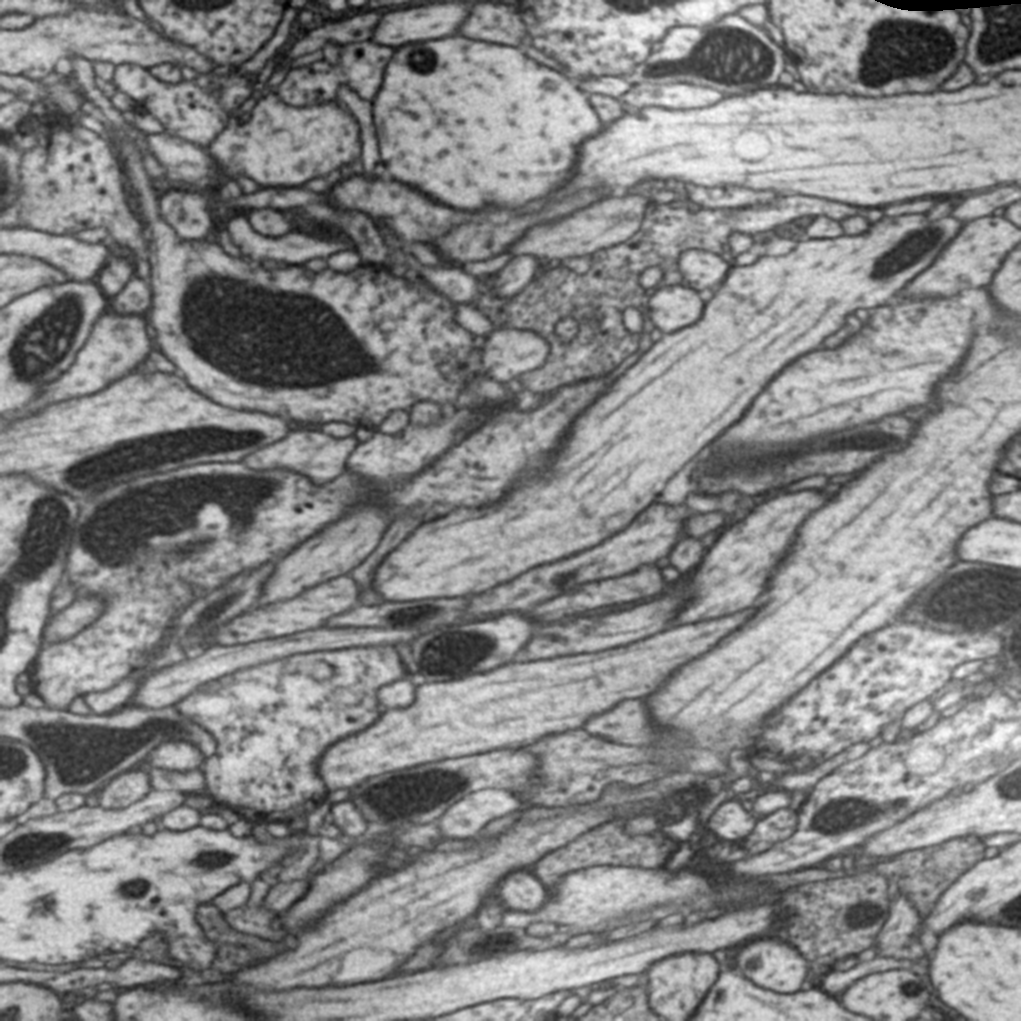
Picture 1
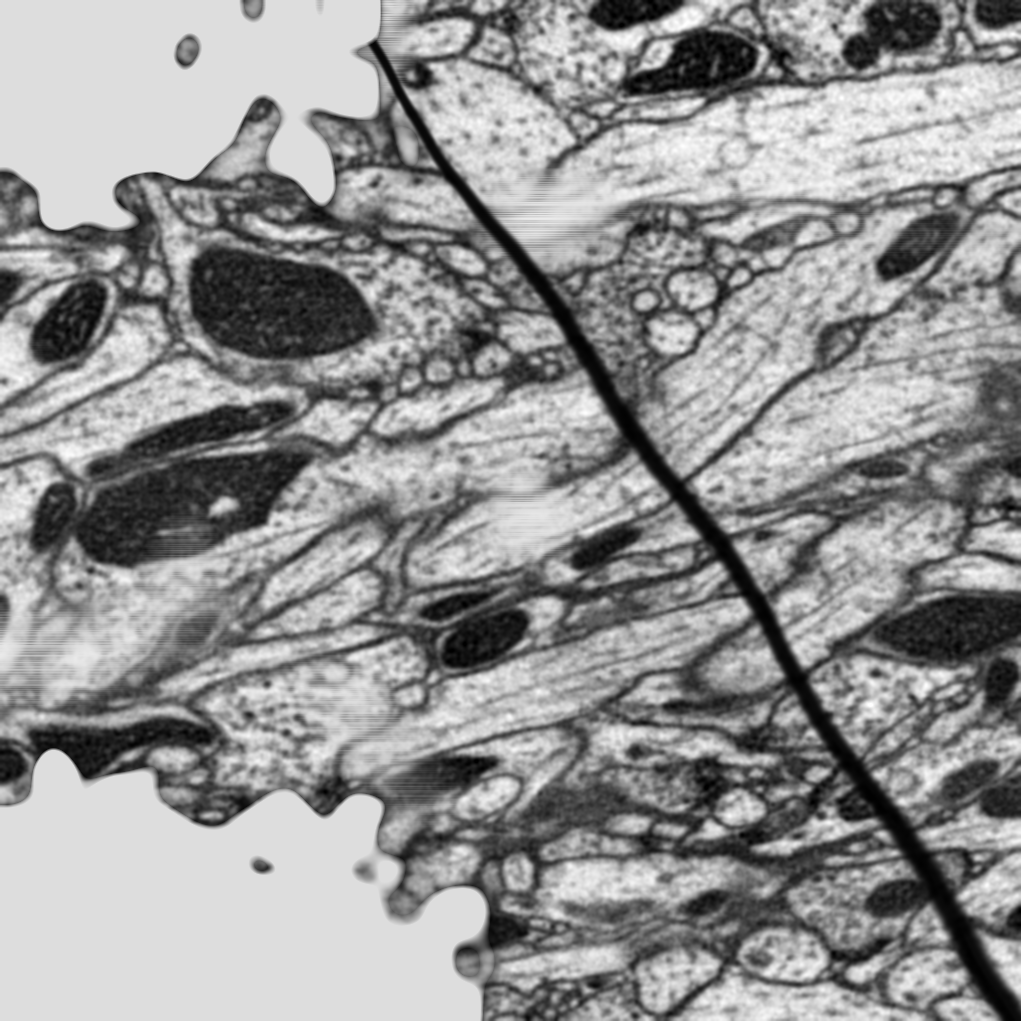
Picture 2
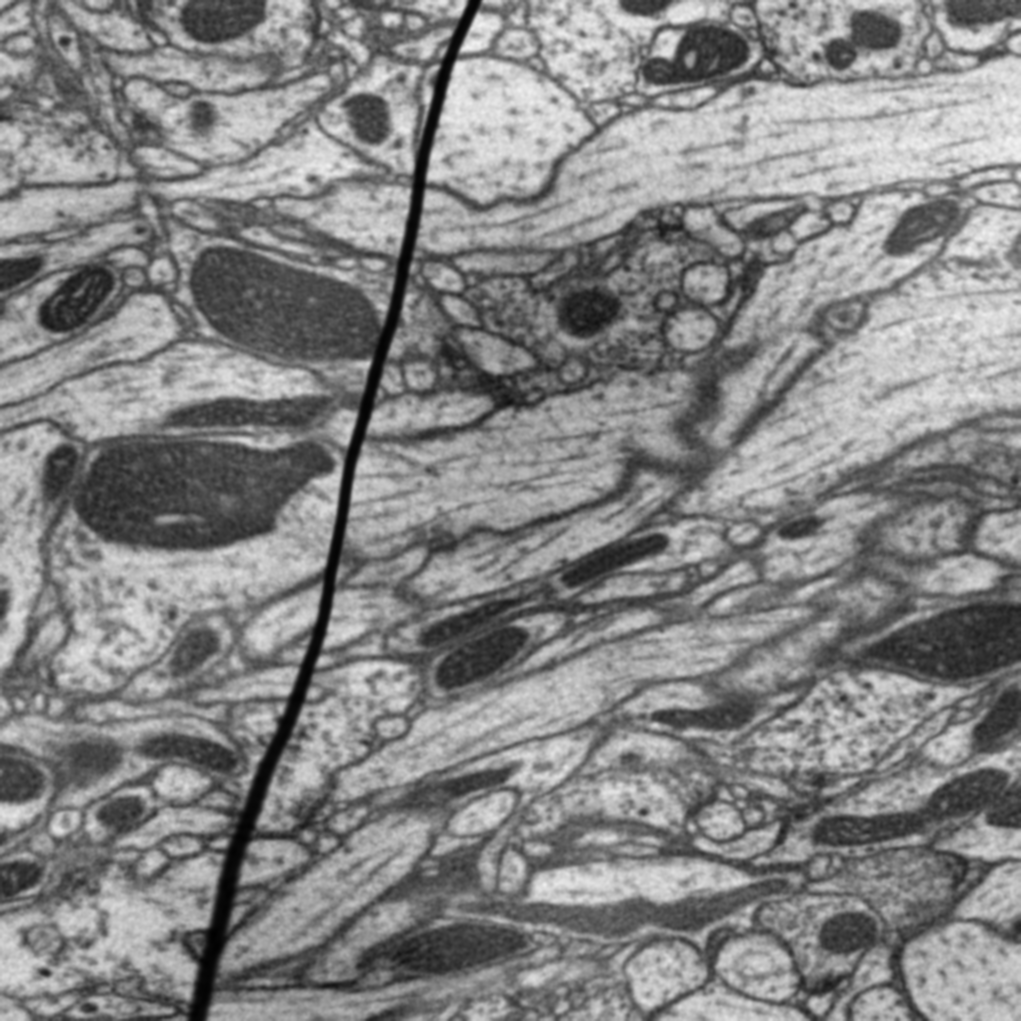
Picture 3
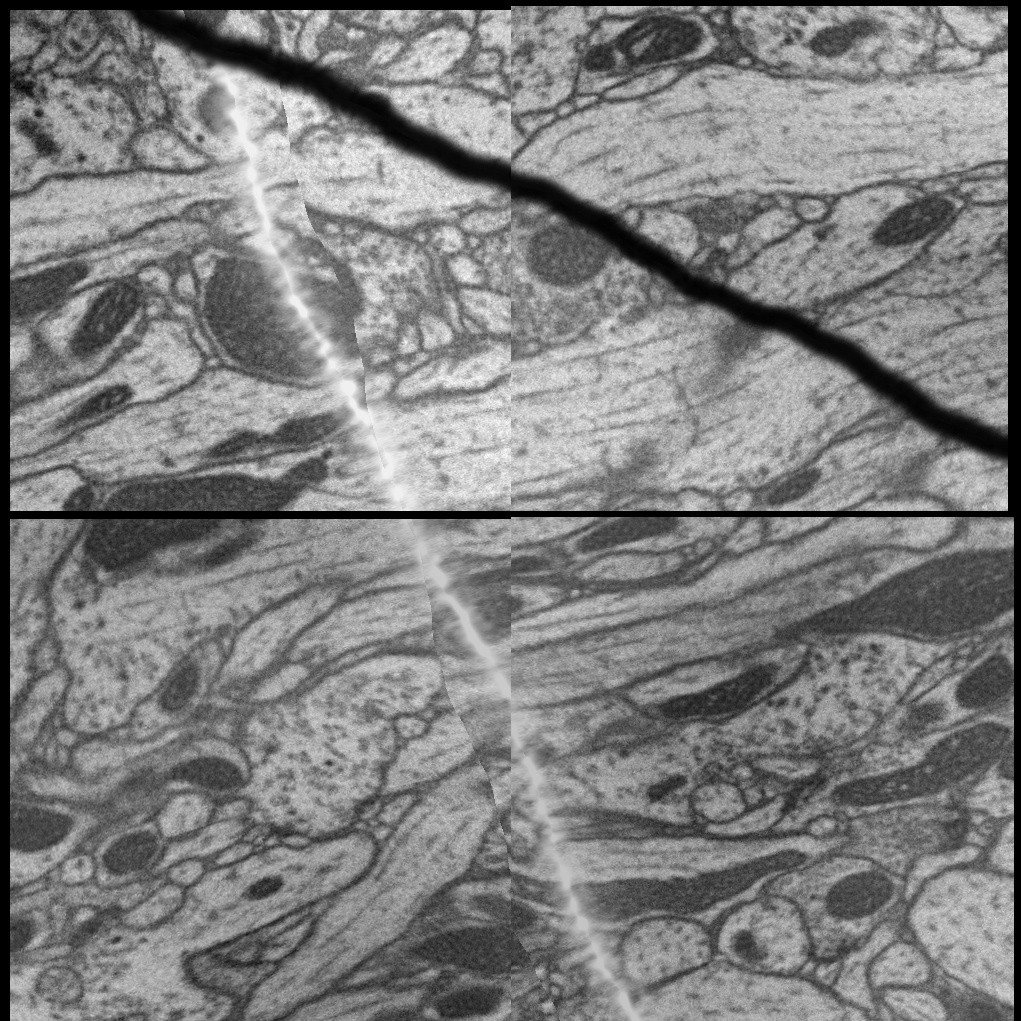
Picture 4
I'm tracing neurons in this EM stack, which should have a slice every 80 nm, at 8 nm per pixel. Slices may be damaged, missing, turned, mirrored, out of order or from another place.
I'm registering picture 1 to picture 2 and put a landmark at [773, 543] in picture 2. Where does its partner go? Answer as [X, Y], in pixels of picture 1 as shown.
[787, 520]

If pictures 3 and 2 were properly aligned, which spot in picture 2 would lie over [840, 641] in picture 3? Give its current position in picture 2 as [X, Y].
[818, 638]

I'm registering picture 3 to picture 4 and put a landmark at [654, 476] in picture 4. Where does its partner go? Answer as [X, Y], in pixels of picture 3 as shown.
[660, 507]

